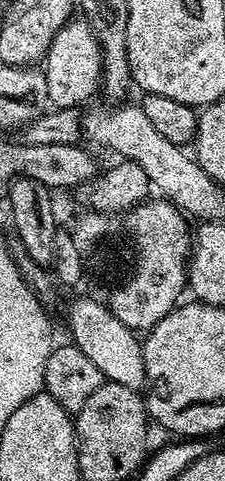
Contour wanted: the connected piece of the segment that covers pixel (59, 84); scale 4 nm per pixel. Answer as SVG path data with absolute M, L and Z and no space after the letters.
M72 18L55 34L43 59L49 104L53 108L80 109L101 87L101 48L84 18Z

